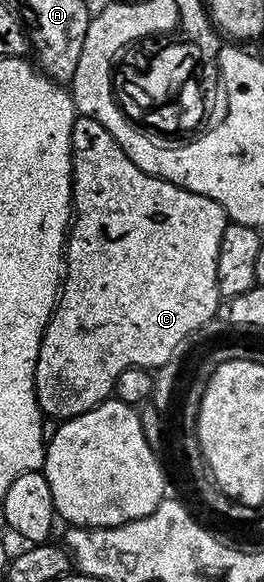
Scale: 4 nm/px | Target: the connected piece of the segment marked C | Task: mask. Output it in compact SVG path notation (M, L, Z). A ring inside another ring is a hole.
M76 117L71 133L71 196L73 199L73 221L69 227L65 247L65 277L61 283L61 293L55 303L43 339L39 345L37 368L35 369L35 395L39 408L48 419L66 420L84 414L112 397L115 381L126 369L135 367L158 368L177 354L178 346L190 339L193 331L210 318L216 317L221 305L217 288L217 248L221 248L221 236L229 221L227 214L209 196L189 192L169 180L145 172L125 156L123 146L113 140L113 136L96 118Z

